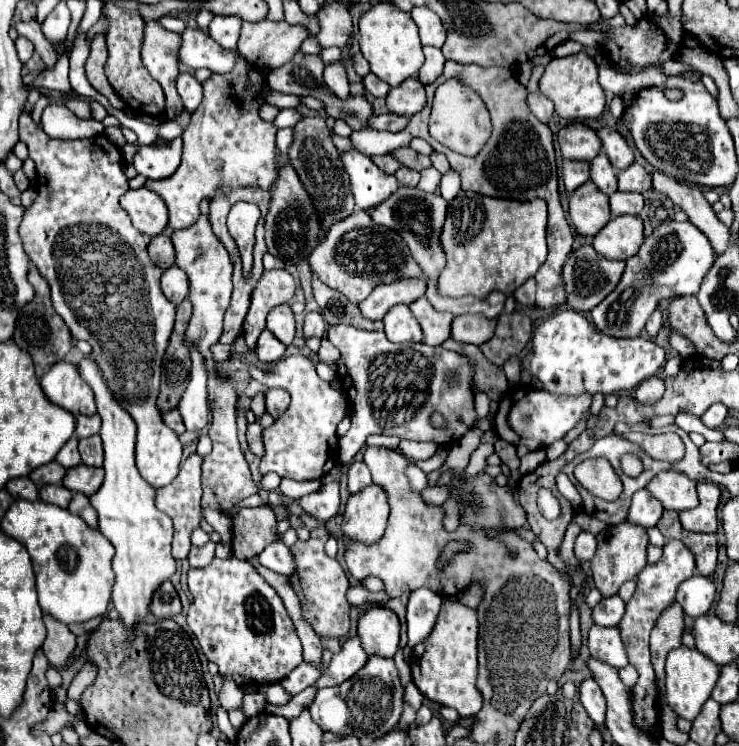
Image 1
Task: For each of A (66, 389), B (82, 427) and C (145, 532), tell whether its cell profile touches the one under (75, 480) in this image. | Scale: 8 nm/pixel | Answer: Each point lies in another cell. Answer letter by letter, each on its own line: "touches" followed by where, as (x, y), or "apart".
A: apart
B: apart
C: touches (101, 483)

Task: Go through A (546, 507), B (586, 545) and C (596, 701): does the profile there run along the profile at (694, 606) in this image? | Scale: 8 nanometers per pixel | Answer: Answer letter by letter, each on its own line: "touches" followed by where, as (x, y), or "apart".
A: apart
B: apart
C: apart

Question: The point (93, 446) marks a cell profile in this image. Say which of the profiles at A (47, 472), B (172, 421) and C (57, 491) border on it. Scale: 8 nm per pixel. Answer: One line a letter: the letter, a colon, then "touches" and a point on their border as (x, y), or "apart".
A: apart
B: apart
C: apart

